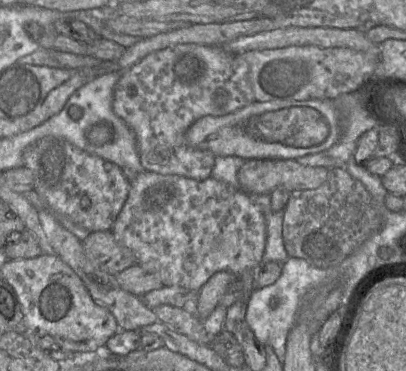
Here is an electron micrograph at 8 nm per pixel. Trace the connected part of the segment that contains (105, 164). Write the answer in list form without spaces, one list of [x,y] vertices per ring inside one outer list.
[[[46,136],[29,146],[23,152],[23,167],[32,172],[34,191],[45,203],[47,209],[54,214],[67,216],[74,223],[90,232],[111,230],[130,190],[130,179],[118,165],[89,154],[70,142],[55,136]]]

